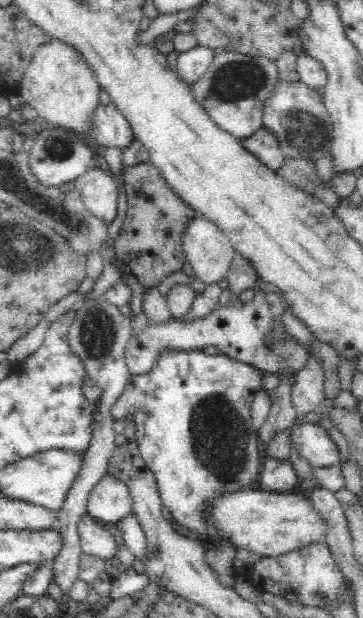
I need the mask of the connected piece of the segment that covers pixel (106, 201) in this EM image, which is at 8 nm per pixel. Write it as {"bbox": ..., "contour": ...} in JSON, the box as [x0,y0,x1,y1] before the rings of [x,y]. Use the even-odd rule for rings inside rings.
{"bbox":[74,168,119,225],"contour":[[[94,168],[87,170],[74,182],[74,188],[78,189],[86,209],[109,225],[116,216],[119,191],[111,173]]]}

